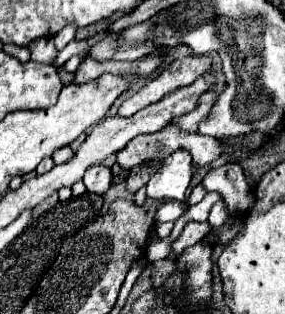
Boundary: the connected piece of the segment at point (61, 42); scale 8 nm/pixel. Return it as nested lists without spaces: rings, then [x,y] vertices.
[[[66,25],[66,27],[54,37],[54,45],[56,45],[56,49],[58,49],[58,51],[64,49],[64,47],[74,39],[74,33],[76,33],[76,27],[74,27],[74,25]]]

